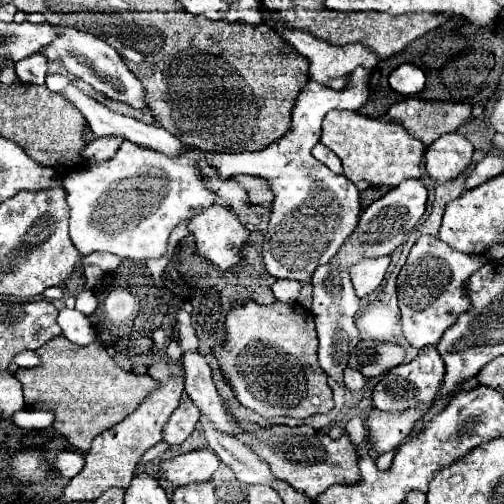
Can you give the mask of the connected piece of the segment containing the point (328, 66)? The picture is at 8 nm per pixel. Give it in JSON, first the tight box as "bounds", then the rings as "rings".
{"bounds":[276,28,378,86],"rings":[[[278,28],[276,30],[286,42],[290,42],[302,56],[306,56],[308,60],[310,60],[310,78],[312,80],[316,80],[318,84],[322,84],[322,86],[328,86],[328,82],[332,80],[332,78],[338,78],[338,76],[348,76],[350,72],[354,72],[358,66],[362,66],[362,68],[368,68],[368,70],[372,70],[372,68],[376,68],[376,64],[378,64],[378,56],[374,54],[374,50],[372,48],[368,48],[366,44],[346,44],[346,46],[332,46],[332,44],[324,44],[324,40],[320,40],[320,38],[316,38],[316,36],[312,36],[312,34],[308,34],[308,32],[304,32],[304,30],[294,30],[294,28]]]}

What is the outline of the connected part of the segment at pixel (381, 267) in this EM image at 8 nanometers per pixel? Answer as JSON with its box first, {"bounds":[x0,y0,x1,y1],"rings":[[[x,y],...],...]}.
{"bounds":[350,256,390,298],"rings":[[[378,256],[378,258],[364,258],[350,268],[350,280],[356,288],[358,298],[368,296],[382,284],[388,266],[390,256]]]}

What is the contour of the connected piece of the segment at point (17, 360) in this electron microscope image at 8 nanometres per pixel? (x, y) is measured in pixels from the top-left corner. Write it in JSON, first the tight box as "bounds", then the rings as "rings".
{"bounds":[12,350,38,368],"rings":[[[24,350],[24,352],[16,354],[16,356],[12,358],[12,362],[14,362],[16,366],[20,366],[20,368],[30,368],[30,366],[36,366],[38,358],[36,358],[36,352],[32,352],[32,350]]]}

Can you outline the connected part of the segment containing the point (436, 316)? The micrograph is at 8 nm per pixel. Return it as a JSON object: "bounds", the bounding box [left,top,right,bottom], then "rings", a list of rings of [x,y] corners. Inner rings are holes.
{"bounds":[398,236,486,348],"rings":[[[420,236],[418,238],[418,242],[410,250],[410,256],[398,276],[398,302],[400,302],[400,312],[402,312],[402,318],[400,318],[402,330],[414,348],[424,348],[428,344],[436,346],[440,342],[442,334],[458,320],[458,316],[472,308],[470,298],[466,294],[466,284],[468,284],[468,278],[474,272],[478,272],[480,266],[484,266],[484,264],[486,264],[486,256],[462,254],[462,252],[450,248],[446,242],[442,242],[436,236]]]}

